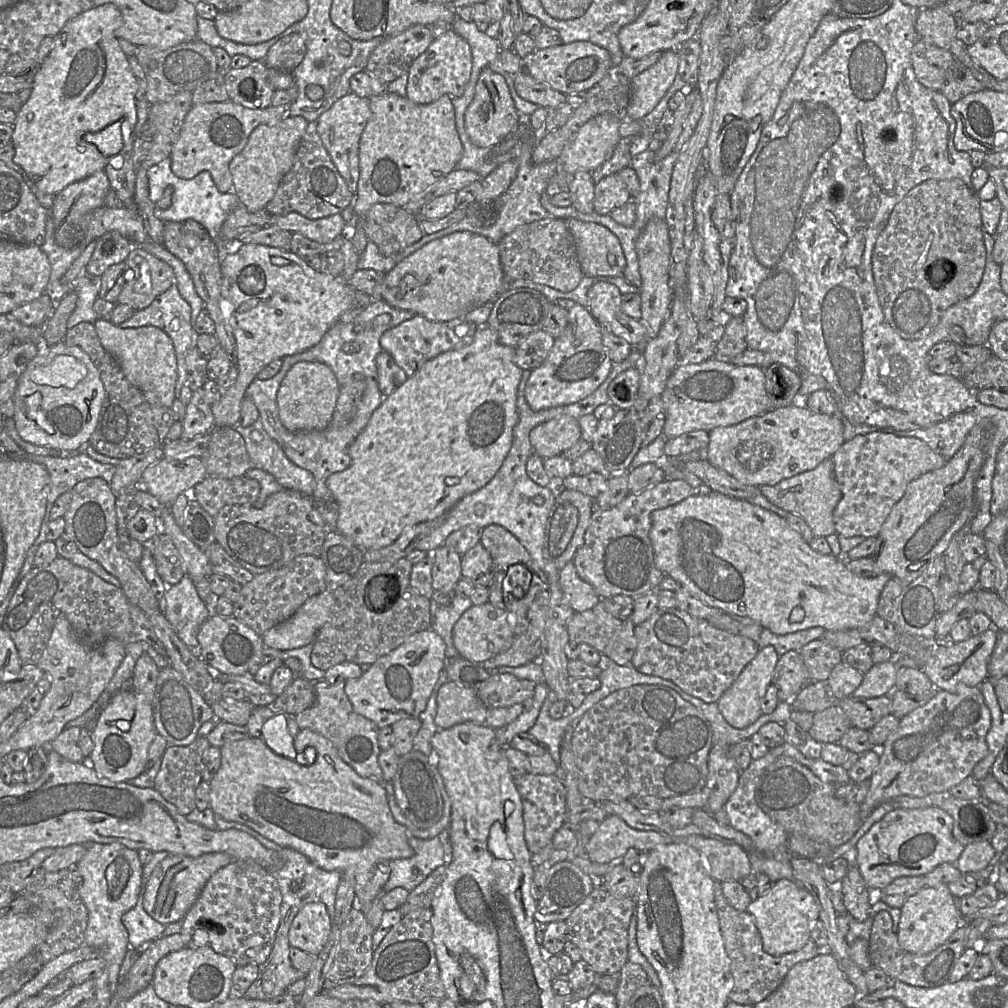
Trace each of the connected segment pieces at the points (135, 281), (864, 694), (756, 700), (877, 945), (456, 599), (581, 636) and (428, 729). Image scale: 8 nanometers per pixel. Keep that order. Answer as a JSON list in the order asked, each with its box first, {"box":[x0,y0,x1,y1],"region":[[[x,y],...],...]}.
[{"box":[117,246,175,309],"region":[[[133,246],[125,262],[124,284],[117,304],[145,309],[175,283],[171,266],[140,246]]]},{"box":[851,660,898,698],"region":[[[893,660],[874,664],[864,674],[861,684],[851,696],[857,698],[876,698],[890,695],[895,690],[898,669],[898,665]]]},{"box":[717,645,779,729],"region":[[[771,645],[759,648],[756,656],[746,665],[738,678],[717,701],[718,709],[725,720],[734,728],[743,729],[753,724],[761,715],[761,702],[772,684],[773,673],[779,659]]]},{"box":[869,911,968,988],"region":[[[880,911],[874,915],[869,938],[869,955],[872,967],[883,970],[886,974],[906,984],[934,988],[943,985],[955,967],[957,961],[966,950],[968,925],[961,925],[943,944],[926,954],[910,953],[899,945],[893,931],[893,921],[890,914]]]},{"box":[431,596,472,659],"region":[[[452,596],[451,604],[448,606],[439,606],[435,615],[431,616],[431,627],[441,636],[446,645],[446,659],[458,656],[453,639],[452,630],[462,614],[472,606],[469,597]]]},{"box":[568,601,621,653],"region":[[[600,601],[589,610],[574,613],[568,622],[569,640],[577,644],[588,644],[603,653],[621,622]]]},{"box":[413,669,450,757],"region":[[[443,669],[440,672],[437,683],[434,685],[426,708],[418,717],[421,722],[421,728],[415,736],[413,750],[420,751],[426,756],[433,757],[433,749],[431,747],[430,740],[436,732],[440,730],[434,721],[437,712],[437,694],[439,688],[448,681],[450,680],[448,679],[447,672]]]}]

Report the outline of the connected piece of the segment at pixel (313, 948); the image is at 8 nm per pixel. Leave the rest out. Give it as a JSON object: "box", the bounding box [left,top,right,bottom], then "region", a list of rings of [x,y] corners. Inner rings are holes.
{"box":[288,903,331,956],"region":[[[324,903],[304,905],[291,922],[288,942],[313,956],[324,948],[331,931],[331,919]]]}

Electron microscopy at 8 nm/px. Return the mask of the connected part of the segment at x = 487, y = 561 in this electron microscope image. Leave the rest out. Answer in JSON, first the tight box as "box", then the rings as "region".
{"box":[461,542,494,587],"region":[[[479,542],[461,557],[461,578],[466,578],[476,586],[489,587],[494,575],[490,553]]]}

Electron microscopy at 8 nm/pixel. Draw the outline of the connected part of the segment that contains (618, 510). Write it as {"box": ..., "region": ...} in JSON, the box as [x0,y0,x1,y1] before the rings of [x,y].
{"box":[573,479,696,599],"region":[[[665,479],[638,493],[629,493],[620,503],[608,508],[595,507],[583,544],[573,558],[579,576],[588,582],[601,599],[615,595],[636,598],[655,591],[664,574],[655,566],[652,543],[649,537],[651,513],[677,504],[696,494],[686,481]]]}

